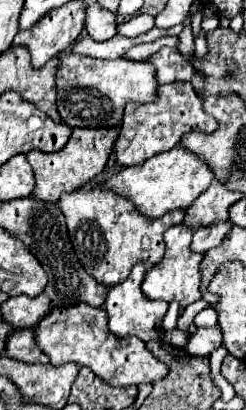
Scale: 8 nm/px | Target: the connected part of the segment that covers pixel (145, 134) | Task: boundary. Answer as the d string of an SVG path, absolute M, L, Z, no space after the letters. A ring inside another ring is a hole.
M174 81L168 85L160 85L156 101L146 103L146 105L142 105L142 103L128 103L126 105L120 135L118 135L118 141L114 145L116 159L122 167L140 165L146 159L154 157L156 153L170 151L172 147L176 147L180 143L182 135L186 135L190 131L212 133L212 131L216 131L216 127L218 127L216 119L212 115L204 113L202 99L194 91L192 83Z

